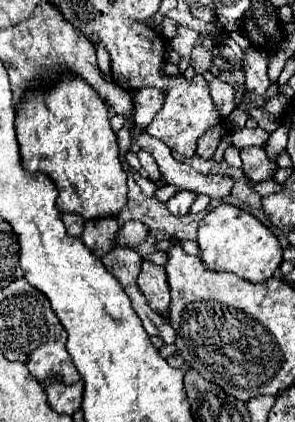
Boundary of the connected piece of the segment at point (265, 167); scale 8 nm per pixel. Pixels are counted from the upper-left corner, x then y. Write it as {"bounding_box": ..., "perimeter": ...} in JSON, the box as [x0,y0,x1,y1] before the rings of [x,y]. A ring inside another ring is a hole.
{"bounding_box":[242,148,276,182],"perimeter":[[[244,148],[242,150],[242,162],[244,162],[244,174],[252,178],[254,182],[268,180],[276,172],[276,164],[268,162],[268,156],[264,148]]]}

